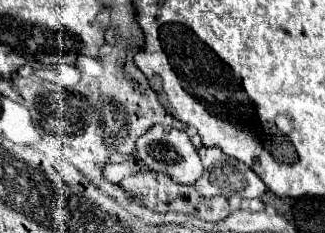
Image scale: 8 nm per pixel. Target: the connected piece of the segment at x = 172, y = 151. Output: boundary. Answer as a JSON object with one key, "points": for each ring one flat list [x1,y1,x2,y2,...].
{"points":[[155,125,137,141,137,157,159,173,167,173,175,183,195,183,203,175,203,165,191,137,183,129,163,129]]}

